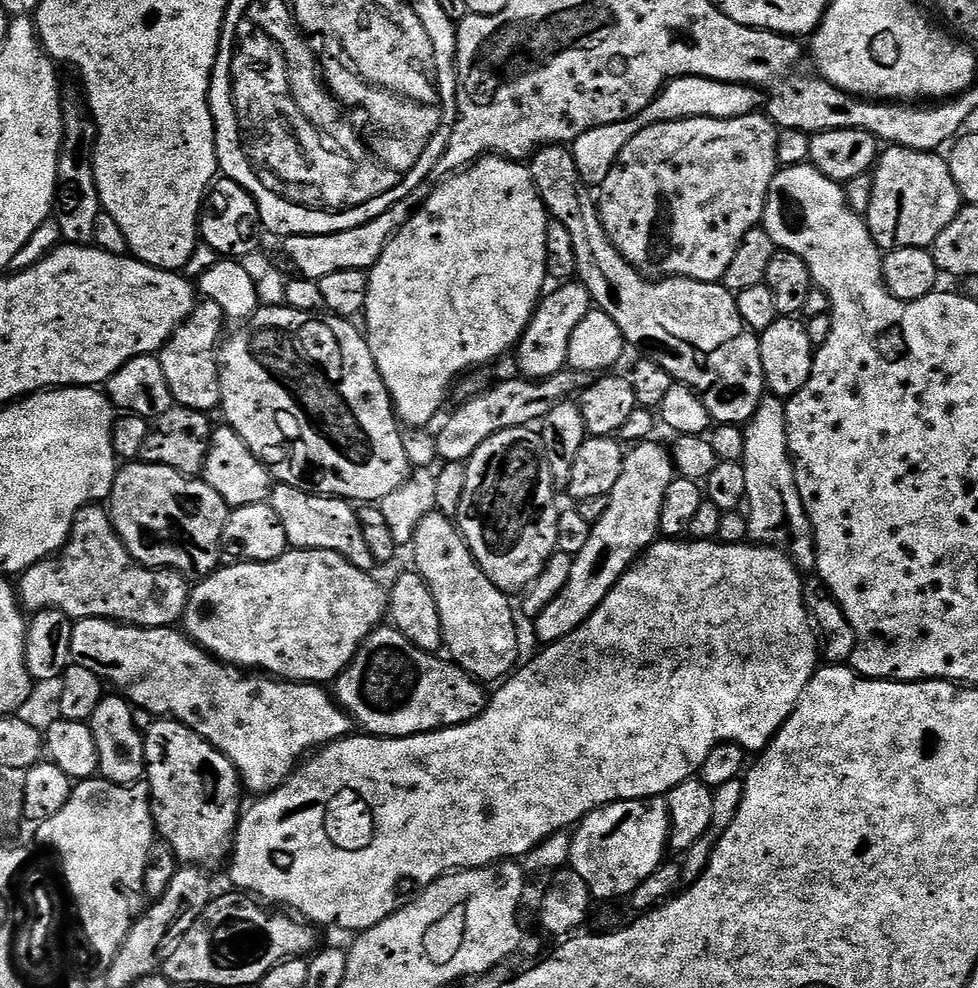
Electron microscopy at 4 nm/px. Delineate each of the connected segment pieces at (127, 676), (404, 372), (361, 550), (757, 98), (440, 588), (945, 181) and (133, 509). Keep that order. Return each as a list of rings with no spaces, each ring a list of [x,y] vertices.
[[[77,620],[72,626],[72,658],[75,663],[100,677],[101,681],[109,685],[117,684],[121,688],[117,689],[137,709],[156,714],[161,704],[171,719],[192,728],[203,740],[208,740],[223,752],[239,772],[243,787],[247,791],[249,788],[252,792],[260,792],[256,794],[267,794],[279,788],[295,773],[309,753],[350,732],[349,713],[329,693],[327,696],[324,693],[327,691],[321,685],[297,684],[267,674],[249,674],[239,667],[217,660],[176,626],[137,628],[135,624],[114,620]]]
[[[481,156],[475,164],[469,164],[467,168],[441,179],[437,184],[440,185],[429,191],[423,204],[392,235],[392,240],[386,246],[386,250],[382,250],[378,262],[368,272],[368,293],[362,313],[370,354],[378,366],[382,382],[390,394],[392,407],[396,409],[397,417],[412,428],[426,427],[439,414],[440,407],[443,406],[444,399],[447,398],[448,391],[452,388],[452,383],[463,372],[468,372],[471,368],[480,368],[483,364],[492,364],[499,356],[504,356],[507,352],[509,355],[515,349],[516,345],[520,343],[530,318],[536,313],[536,306],[540,303],[542,293],[545,291],[544,284],[549,283],[545,252],[550,217],[534,186],[532,175],[528,173],[523,163],[506,160],[502,156]]]
[[[277,483],[272,489],[270,503],[274,514],[282,518],[282,526],[286,526],[286,538],[293,549],[330,550],[337,556],[344,556],[356,568],[368,570],[373,567],[374,561],[364,537],[364,528],[360,525],[357,509],[349,501],[340,500],[337,496],[315,496],[289,484]]]
[[[677,76],[668,81],[660,89],[655,98],[637,116],[632,117],[630,124],[633,129],[649,128],[651,124],[665,124],[675,120],[689,120],[690,118],[714,118],[715,120],[733,120],[743,116],[755,116],[761,111],[766,96],[761,89],[747,84],[734,82],[718,82],[701,76]]]
[[[433,510],[418,522],[416,533],[412,536],[410,551],[416,559],[415,571],[420,573],[420,577],[432,591],[444,631],[444,648],[449,652],[447,655],[451,657],[456,667],[467,672],[477,682],[496,679],[499,681],[507,677],[517,667],[516,624],[512,621],[512,608],[508,605],[509,597],[488,581],[488,575],[472,557],[472,551],[468,548],[464,537],[460,535],[459,528],[449,517]]]
[[[895,146],[885,147],[879,153],[878,163],[874,168],[872,201],[870,210],[866,213],[866,223],[877,248],[885,253],[890,253],[896,248],[931,249],[934,238],[938,238],[938,234],[942,234],[942,230],[950,226],[950,222],[958,215],[961,207],[960,191],[950,174],[947,159],[943,155],[915,152],[909,148]]]
[[[161,462],[140,463],[125,463],[116,473],[110,497],[110,515],[116,535],[128,542],[136,528],[141,528],[146,535],[157,536],[172,548],[178,547],[181,540],[192,547],[192,560],[201,568],[201,573],[215,572],[221,563],[224,527],[230,511],[228,503],[202,478],[184,475]]]

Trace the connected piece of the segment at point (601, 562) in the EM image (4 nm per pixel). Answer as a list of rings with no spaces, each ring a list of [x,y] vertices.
[[[637,443],[631,449],[633,452],[629,451],[625,455],[622,474],[618,474],[618,482],[614,482],[614,490],[608,496],[608,505],[602,518],[598,518],[598,522],[592,525],[592,533],[585,548],[578,555],[572,557],[570,578],[566,578],[566,586],[562,586],[558,598],[554,598],[554,602],[550,602],[544,607],[542,614],[534,617],[536,636],[541,640],[541,645],[557,644],[562,638],[566,638],[574,630],[578,630],[578,626],[586,623],[590,614],[594,614],[594,610],[606,598],[608,591],[624,577],[625,572],[633,564],[637,563],[638,557],[657,543],[662,502],[666,490],[674,479],[674,460],[669,449],[667,452],[662,445],[652,443]]]

